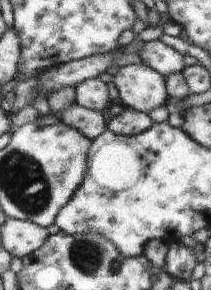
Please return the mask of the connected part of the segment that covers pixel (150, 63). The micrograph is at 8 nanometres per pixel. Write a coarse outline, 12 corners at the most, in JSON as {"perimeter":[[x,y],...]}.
{"perimeter":[[159,40],[145,42],[143,64],[164,77],[181,73],[184,56]]}

